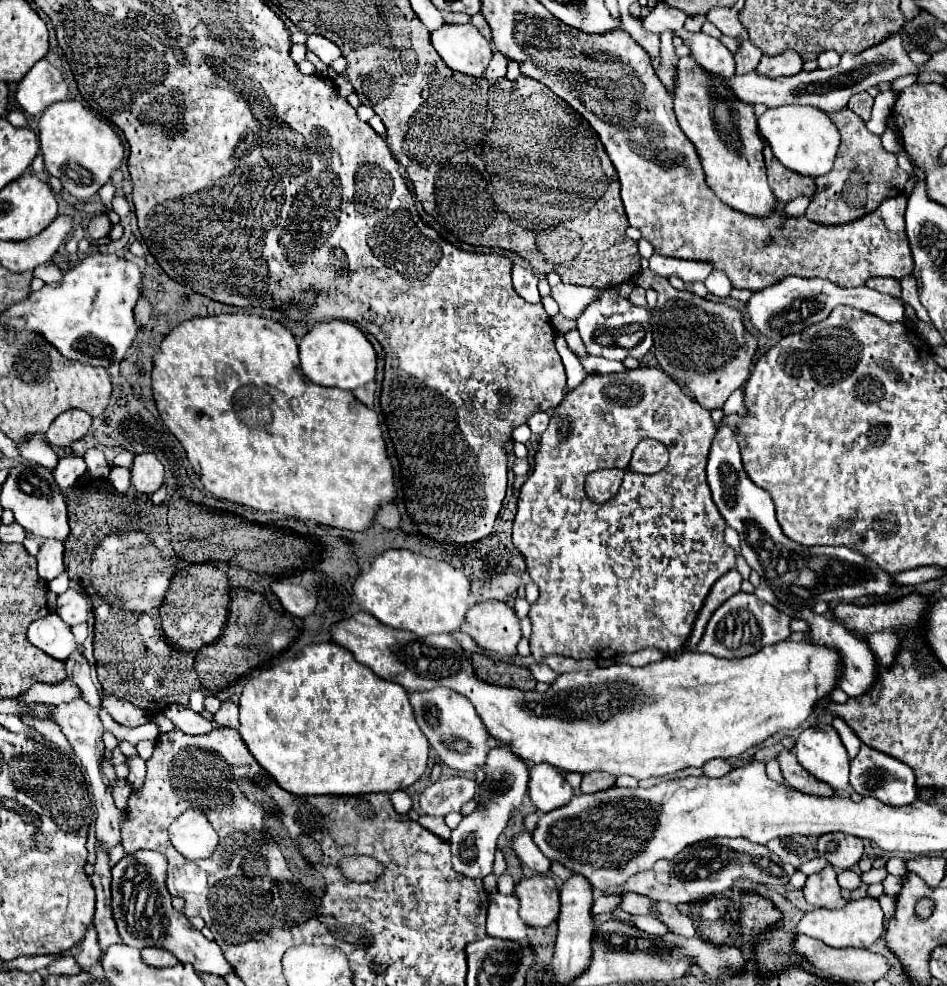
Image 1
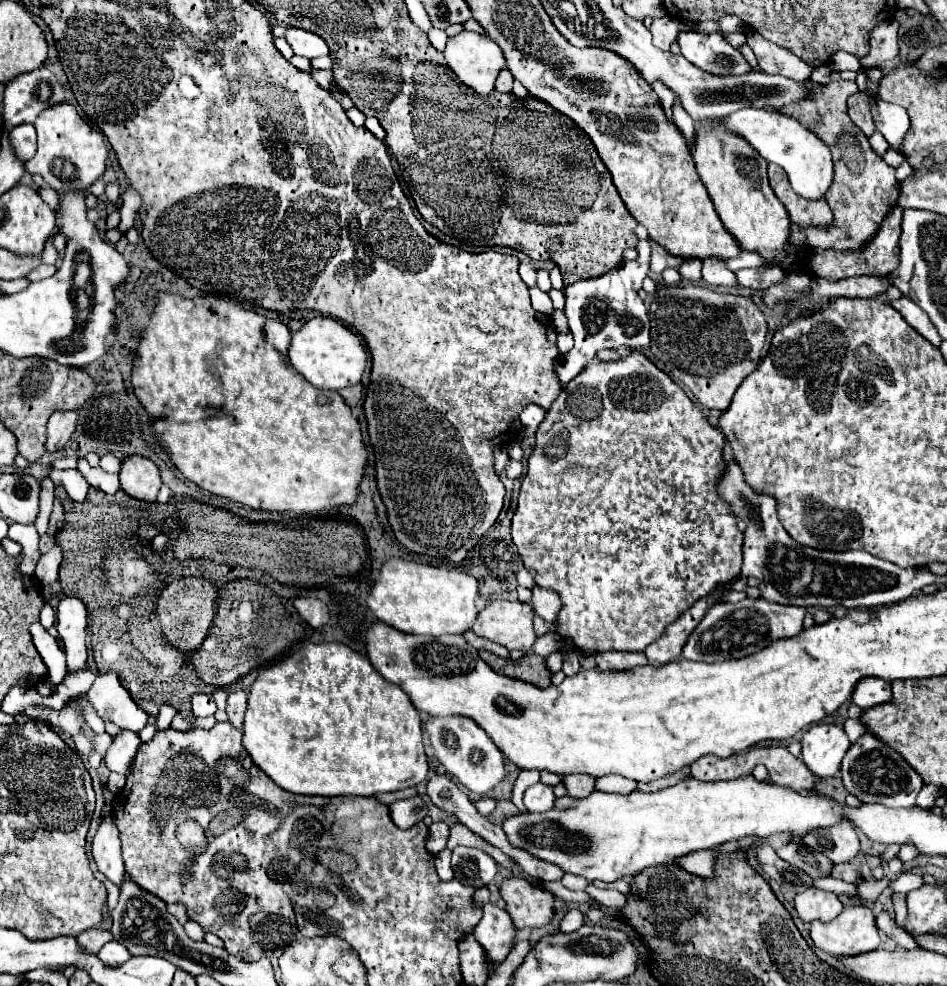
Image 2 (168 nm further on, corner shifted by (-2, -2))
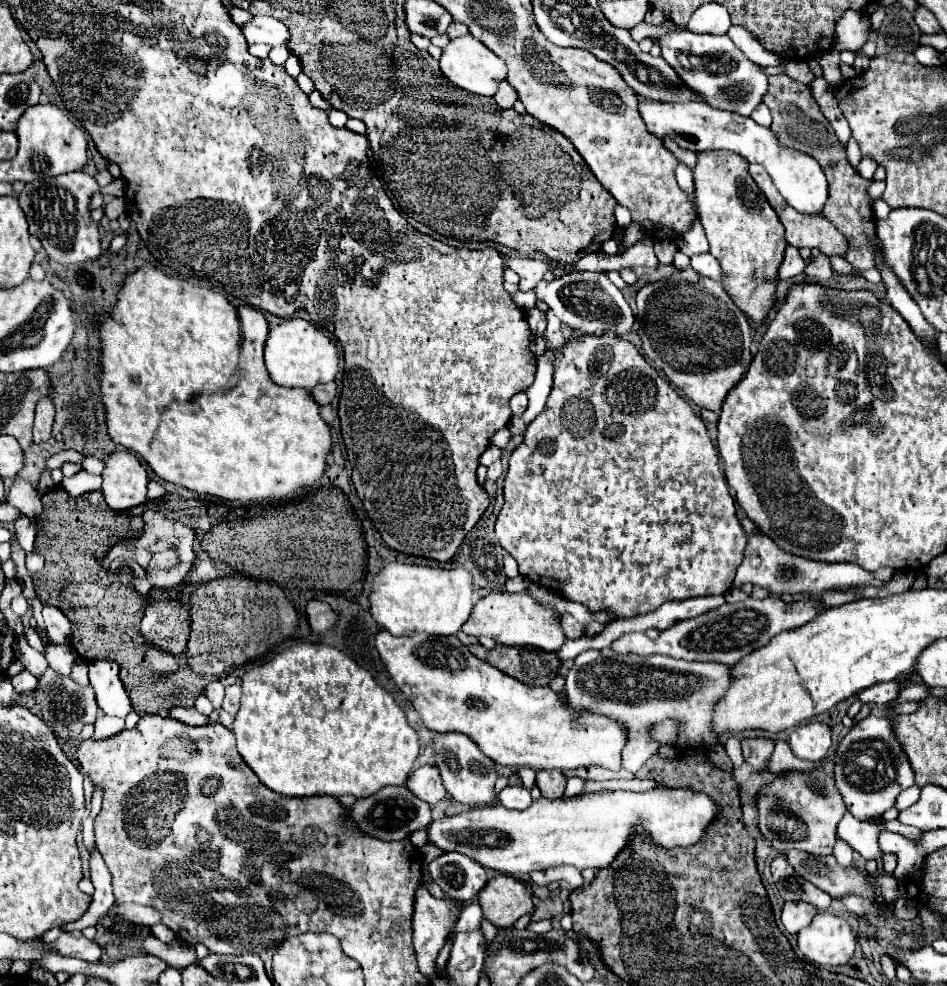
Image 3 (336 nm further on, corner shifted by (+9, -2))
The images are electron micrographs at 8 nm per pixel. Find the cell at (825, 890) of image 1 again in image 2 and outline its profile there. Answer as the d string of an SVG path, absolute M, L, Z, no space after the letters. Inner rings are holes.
M816 887L798 893L794 899L794 907L804 923L812 923L812 921L828 923L842 911L842 903L834 893L820 891Z

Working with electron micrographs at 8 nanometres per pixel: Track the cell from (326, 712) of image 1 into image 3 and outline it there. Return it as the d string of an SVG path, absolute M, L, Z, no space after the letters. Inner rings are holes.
M301 643L293 645L275 655L269 663L259 665L249 669L243 679L243 697L241 697L241 707L233 723L233 733L237 739L237 751L241 753L243 761L253 769L253 773L259 777L263 785L267 785L271 791L287 797L311 797L311 795L331 795L331 797L343 797L343 795L355 795L355 797L369 797L377 791L381 791L387 785L405 785L413 771L413 763L419 753L419 743L417 743L417 733L409 727L407 717L403 709L395 703L395 699L375 683L369 671L359 667L349 655L343 651L337 651L335 647L323 645L323 643Z

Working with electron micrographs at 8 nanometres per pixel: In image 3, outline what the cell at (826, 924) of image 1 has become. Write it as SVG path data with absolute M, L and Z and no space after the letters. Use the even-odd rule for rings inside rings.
M819 913L809 927L797 933L797 943L801 955L817 967L845 965L857 947L857 937L847 919Z

